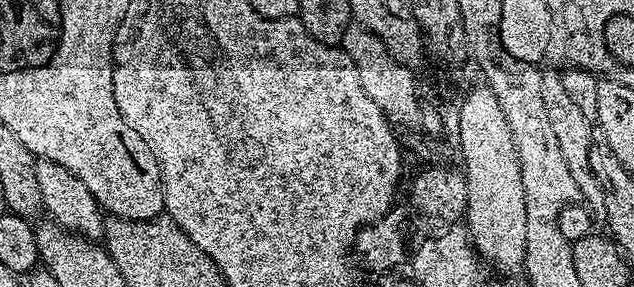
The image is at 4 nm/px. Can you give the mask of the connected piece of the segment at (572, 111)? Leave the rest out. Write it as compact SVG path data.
M558 70L542 72L541 101L545 101L545 114L549 117L553 134L557 136L557 146L561 149L561 157L569 165L570 175L577 181L578 188L585 200L585 206L591 212L596 224L606 224L607 214L605 213L605 193L601 193L601 185L597 185L597 177L593 173L593 165L589 165L589 149L593 138L592 120L581 113L569 93L565 93L563 76Z

